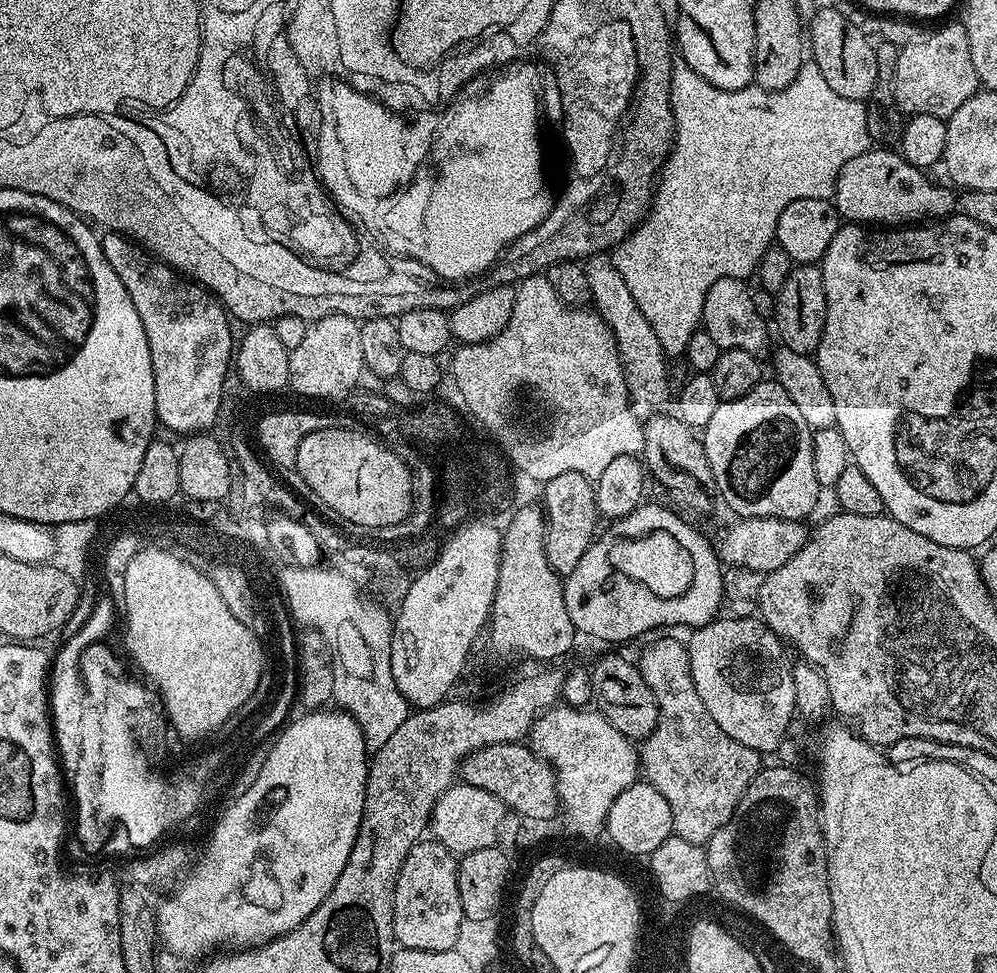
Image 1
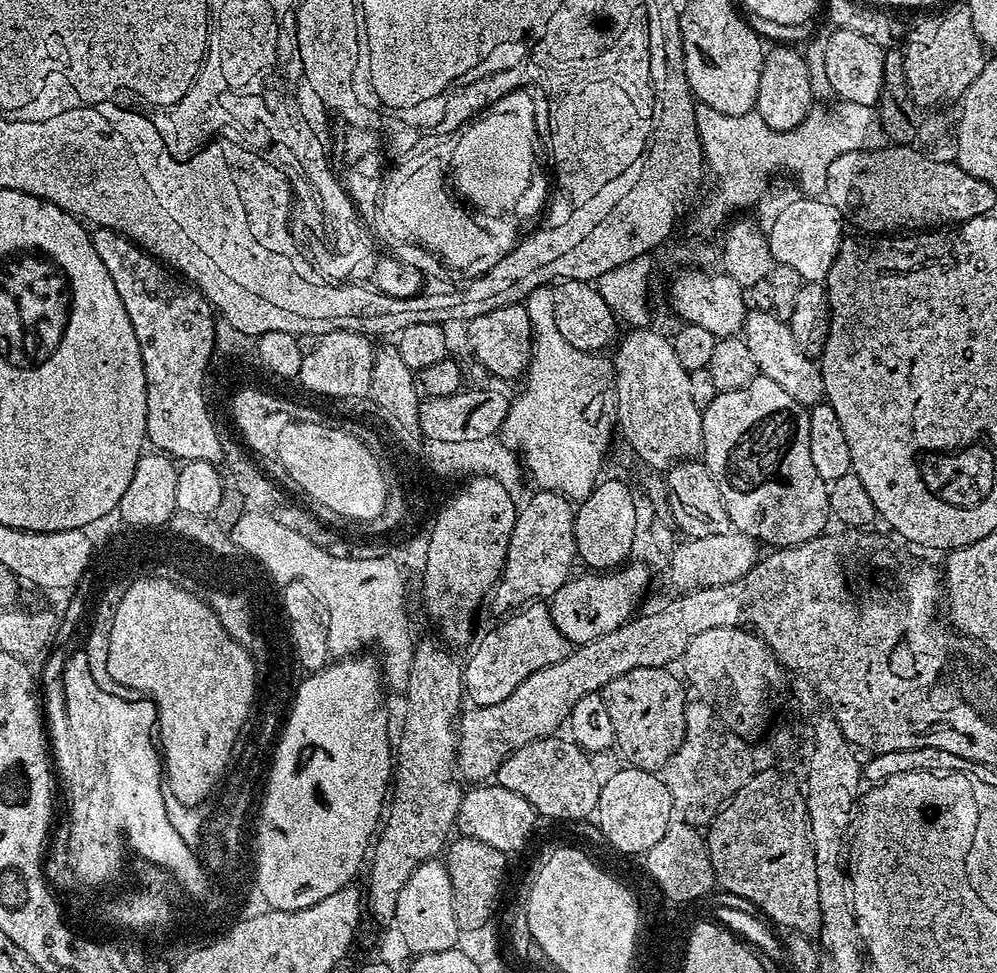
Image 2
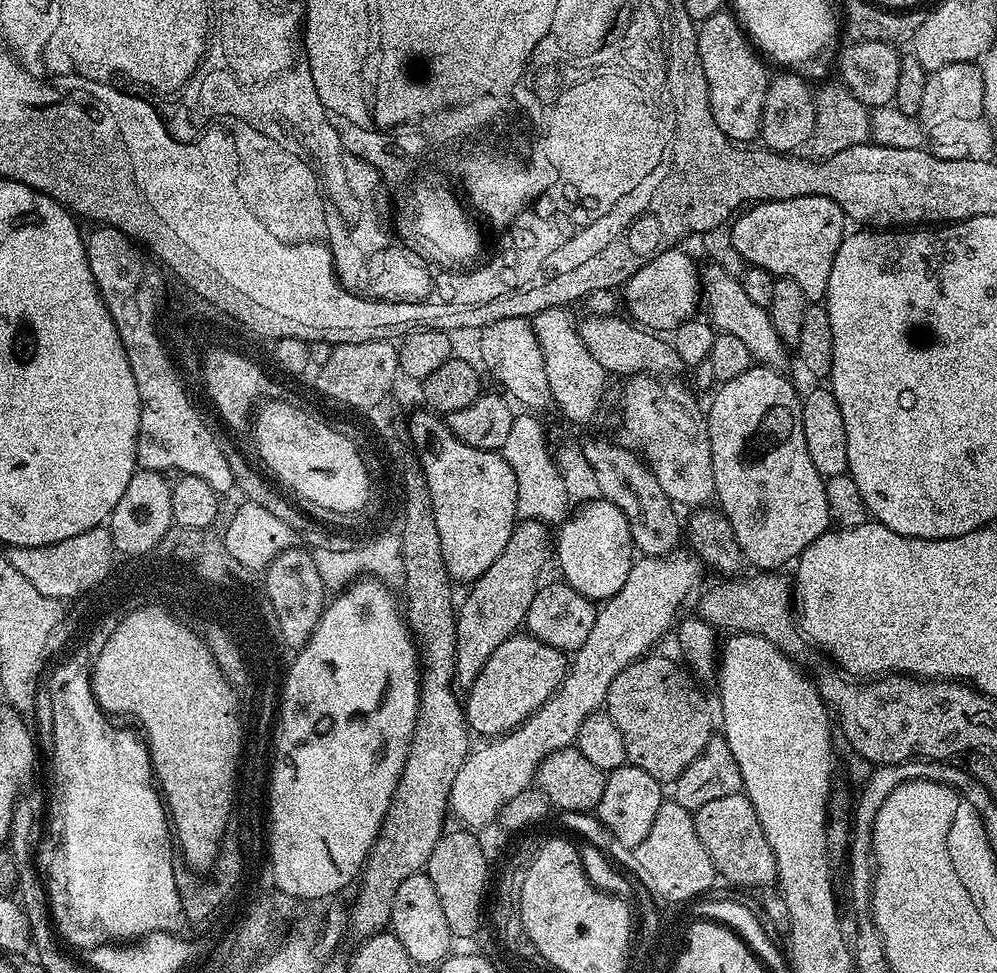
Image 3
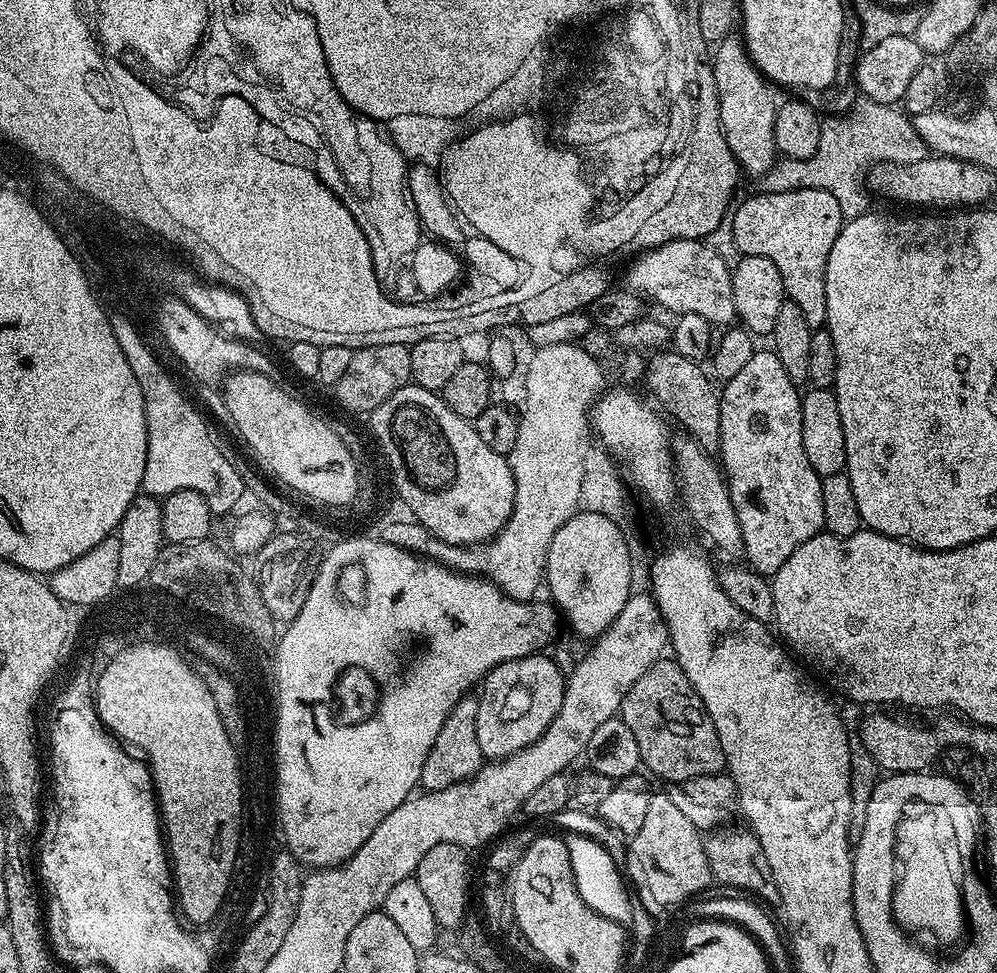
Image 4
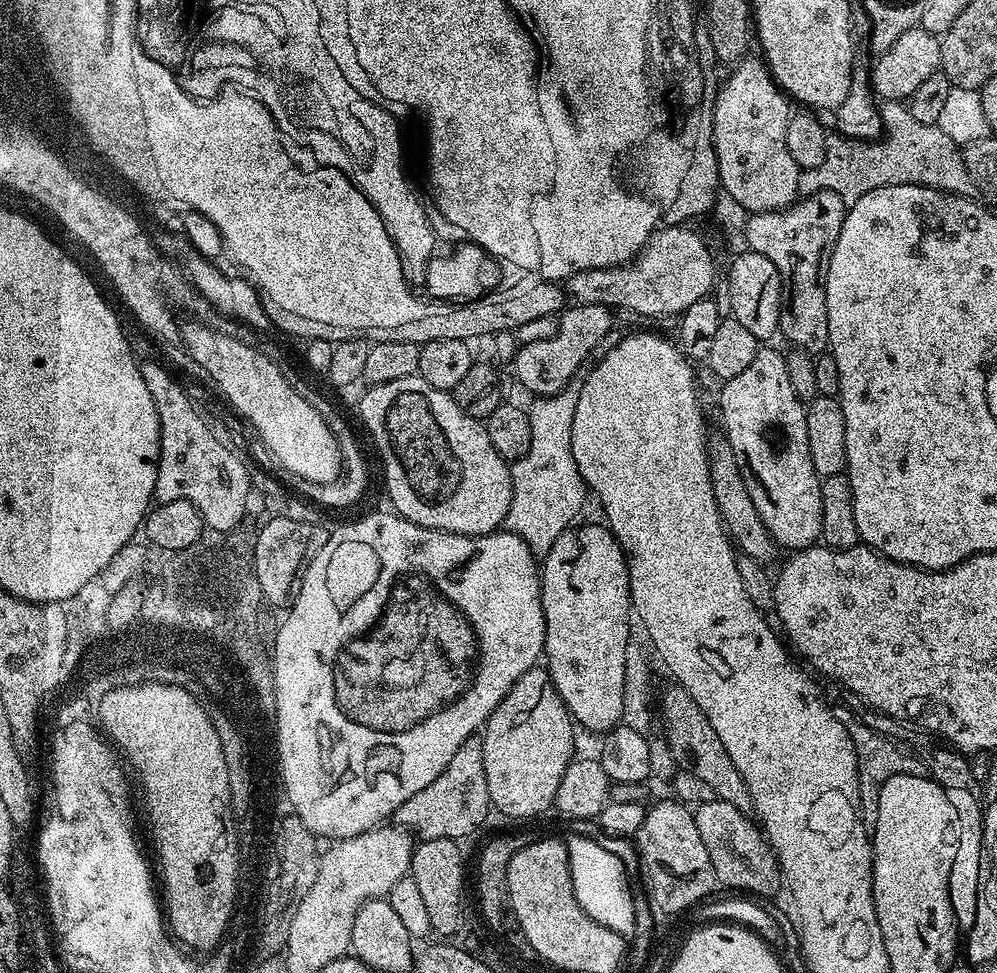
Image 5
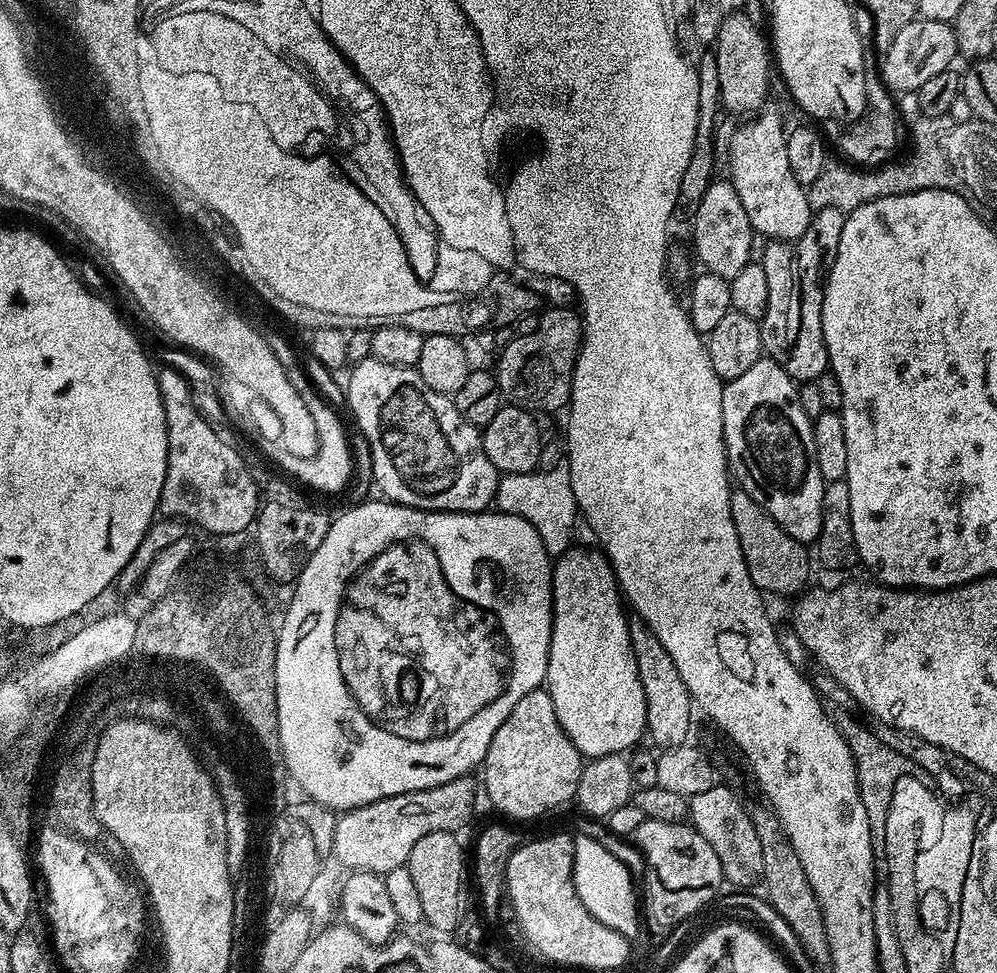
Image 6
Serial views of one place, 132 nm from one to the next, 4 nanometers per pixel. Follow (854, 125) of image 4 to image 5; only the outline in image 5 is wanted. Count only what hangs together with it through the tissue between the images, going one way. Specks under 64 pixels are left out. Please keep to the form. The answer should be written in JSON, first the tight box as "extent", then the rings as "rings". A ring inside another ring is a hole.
{"extent":[799,100,981,205],"rings":[[[885,100],[880,104],[880,121],[884,131],[879,140],[852,140],[849,136],[829,135],[822,166],[801,171],[799,195],[806,197],[815,192],[833,192],[844,199],[845,205],[850,205],[862,198],[862,194],[870,194],[870,190],[882,186],[921,184],[939,192],[965,196],[967,200],[981,199],[974,178],[970,178],[970,170],[966,170],[961,149],[942,134],[939,124],[917,122],[907,103],[899,100]]]}

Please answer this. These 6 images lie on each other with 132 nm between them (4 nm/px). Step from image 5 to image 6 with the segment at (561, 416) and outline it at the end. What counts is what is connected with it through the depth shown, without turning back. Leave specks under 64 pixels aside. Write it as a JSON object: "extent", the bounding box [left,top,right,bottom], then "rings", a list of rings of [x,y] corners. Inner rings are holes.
{"extent":[495,467,578,558],"rings":[[[567,467],[539,469],[526,473],[505,473],[496,491],[495,505],[499,511],[526,518],[539,530],[544,549],[553,558],[563,556],[573,545],[574,526],[578,521],[578,509]]]}

